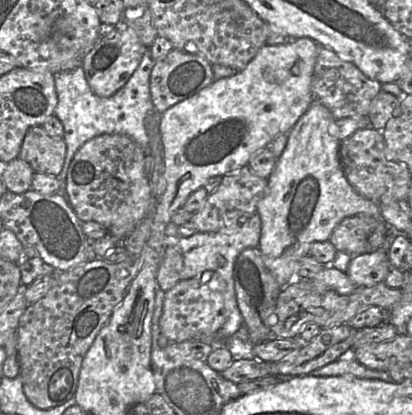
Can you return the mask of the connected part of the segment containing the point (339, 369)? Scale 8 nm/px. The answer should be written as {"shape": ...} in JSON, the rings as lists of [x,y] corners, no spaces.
{"shape":[[[342,356],[340,359],[316,369],[310,374],[316,377],[353,375],[363,379],[393,382],[387,371],[378,371],[367,368],[350,356]]]}

